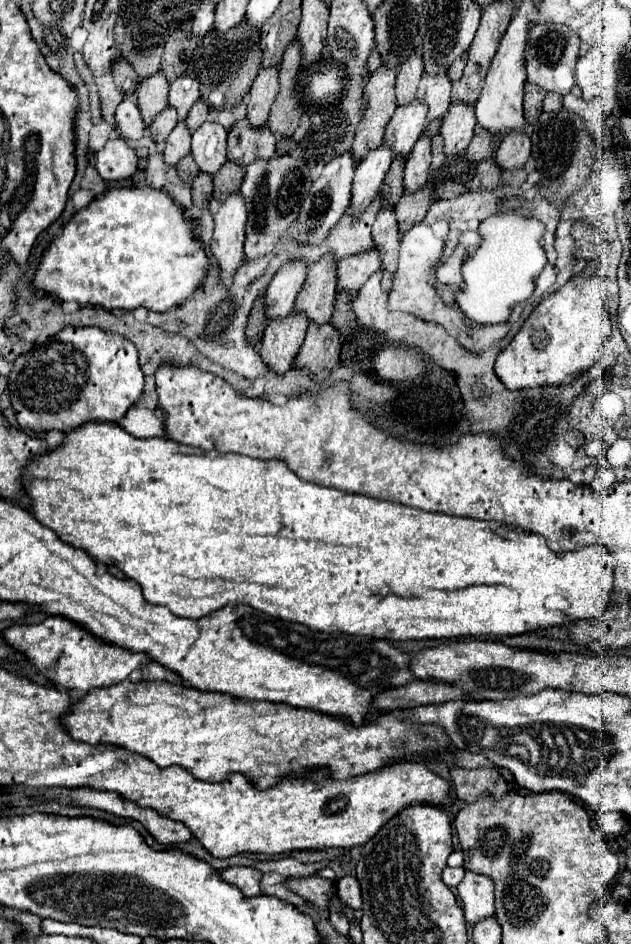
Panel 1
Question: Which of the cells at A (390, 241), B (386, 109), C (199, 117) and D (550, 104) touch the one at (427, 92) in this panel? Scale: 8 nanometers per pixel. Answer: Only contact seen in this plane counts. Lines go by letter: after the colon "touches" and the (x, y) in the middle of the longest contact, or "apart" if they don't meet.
A: apart
B: apart
C: apart
D: apart

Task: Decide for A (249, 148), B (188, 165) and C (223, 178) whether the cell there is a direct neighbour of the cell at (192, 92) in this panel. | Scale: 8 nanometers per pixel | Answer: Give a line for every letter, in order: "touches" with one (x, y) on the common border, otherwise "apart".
A: apart
B: apart
C: apart

